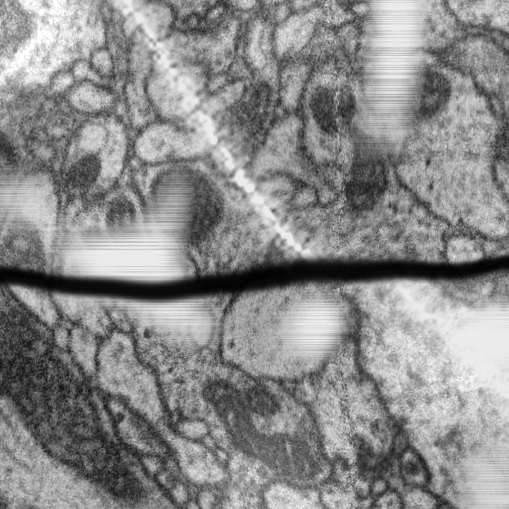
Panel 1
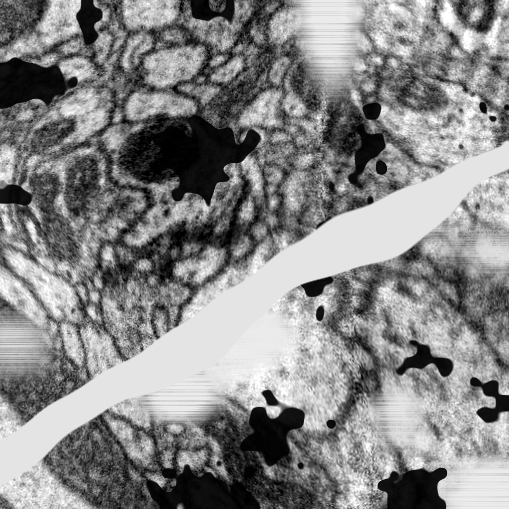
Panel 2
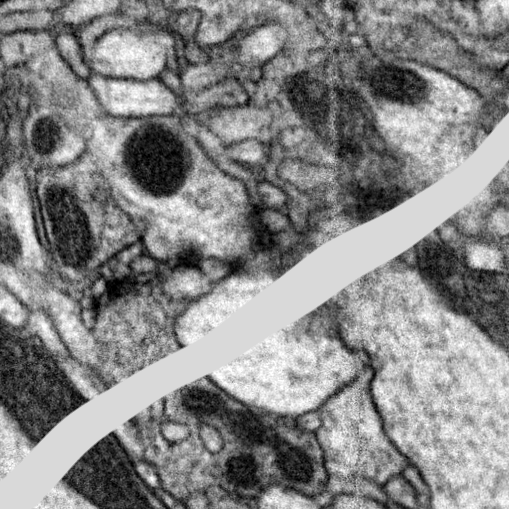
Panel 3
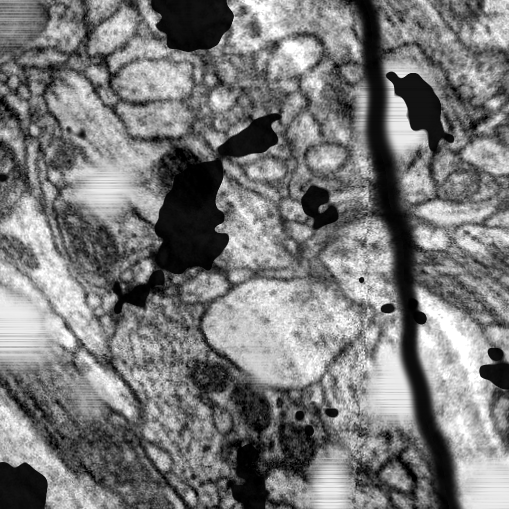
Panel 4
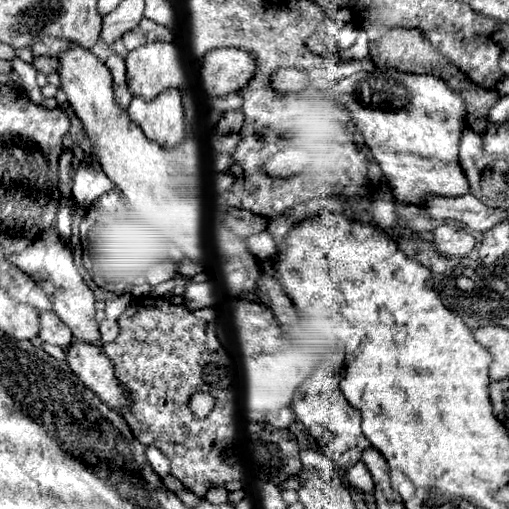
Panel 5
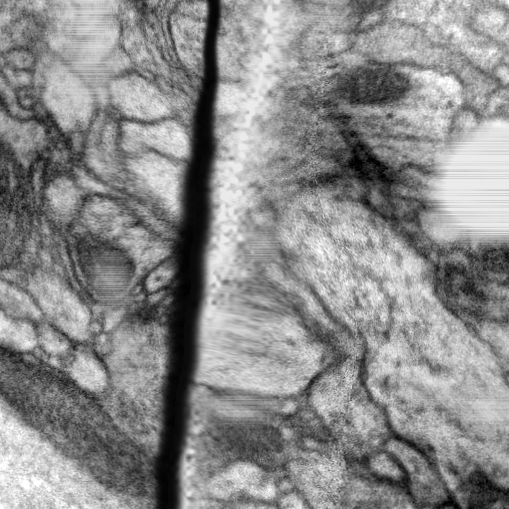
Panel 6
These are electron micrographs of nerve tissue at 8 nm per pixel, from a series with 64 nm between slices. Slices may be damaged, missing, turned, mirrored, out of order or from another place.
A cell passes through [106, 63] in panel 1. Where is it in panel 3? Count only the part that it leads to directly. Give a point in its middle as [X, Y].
[66, 45]

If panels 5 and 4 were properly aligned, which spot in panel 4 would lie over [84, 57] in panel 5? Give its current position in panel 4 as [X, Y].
[60, 69]

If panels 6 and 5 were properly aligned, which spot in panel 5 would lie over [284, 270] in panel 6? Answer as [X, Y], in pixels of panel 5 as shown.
[270, 291]

